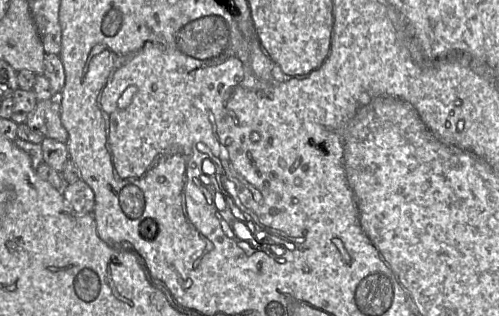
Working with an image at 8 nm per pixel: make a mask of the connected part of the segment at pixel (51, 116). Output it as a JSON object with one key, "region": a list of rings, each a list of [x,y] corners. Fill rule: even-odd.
{"region":[[[59,96],[46,101],[37,101],[33,111],[28,115],[25,124],[46,138],[66,144],[68,132],[61,121]]]}

